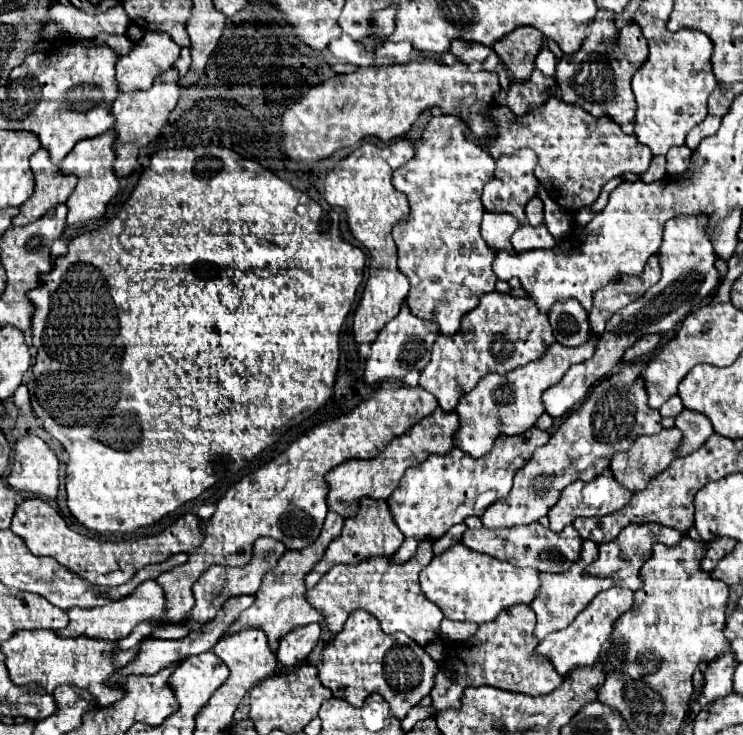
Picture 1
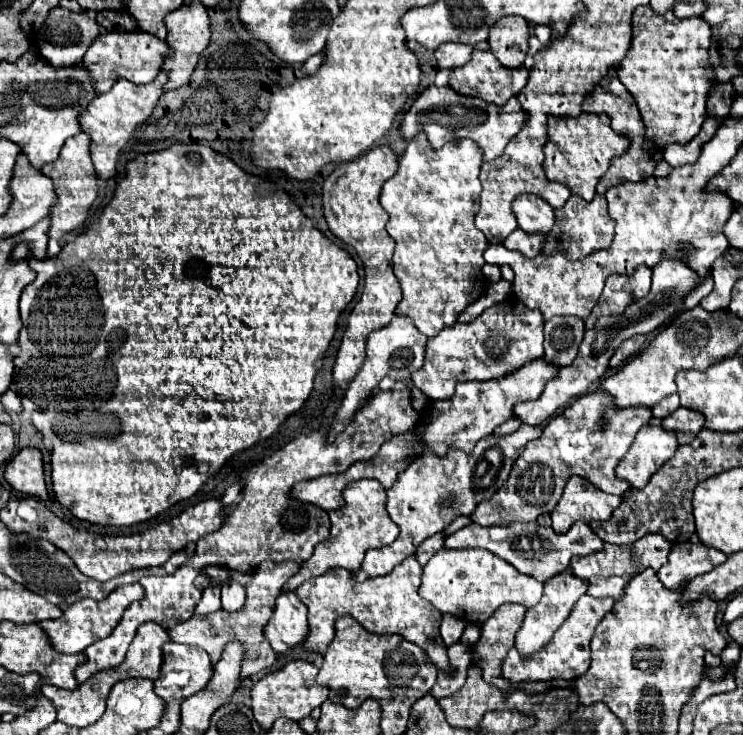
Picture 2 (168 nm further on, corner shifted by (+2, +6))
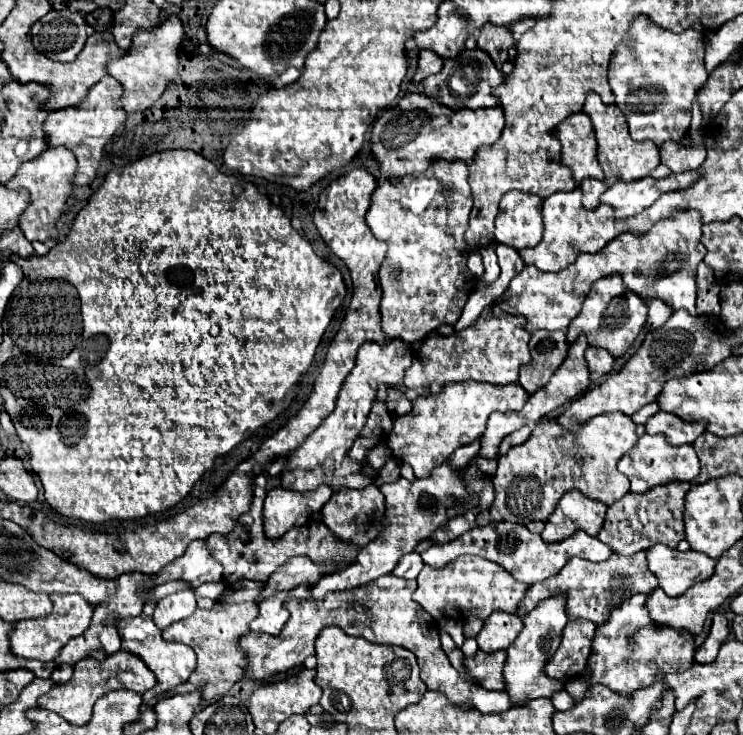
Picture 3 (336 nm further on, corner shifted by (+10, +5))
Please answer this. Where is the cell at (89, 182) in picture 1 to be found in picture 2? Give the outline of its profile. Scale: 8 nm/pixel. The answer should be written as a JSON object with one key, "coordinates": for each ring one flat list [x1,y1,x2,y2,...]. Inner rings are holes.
{"coordinates":[[81,132,81,134,69,138,65,142,57,162,51,162,49,166,43,166,43,172,45,172,45,176,49,176,53,180,55,190,57,190,57,198,59,198,57,204,53,206,51,214,49,214,51,216,49,238,59,240,67,232,81,228,85,224,87,216,89,216,89,210,91,210,93,202,97,200,97,192,99,192,97,172,95,172,95,166,93,166,93,160,91,160,89,146,91,146,91,138,85,132]]}

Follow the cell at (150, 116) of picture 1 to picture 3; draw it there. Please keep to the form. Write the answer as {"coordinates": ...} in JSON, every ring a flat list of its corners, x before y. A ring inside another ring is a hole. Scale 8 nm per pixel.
{"coordinates":[[105,75,91,89,91,95,79,107,65,107,65,109,53,111,45,119,43,133,45,133,47,147,53,149,53,147,63,145,69,151,73,151,75,157,77,157,77,171,75,171,73,185,89,185,95,179,95,173,97,173,105,143,111,139,115,129,125,121,125,111,115,105,121,91,123,91,123,87,113,77]]}

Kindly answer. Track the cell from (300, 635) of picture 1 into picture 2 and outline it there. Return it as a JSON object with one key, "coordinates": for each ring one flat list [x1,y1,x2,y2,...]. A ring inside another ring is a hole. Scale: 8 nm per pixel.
{"coordinates":[[285,592,277,598,273,618,269,620,269,626,265,626,265,636,275,652,289,652,307,640,307,606,295,592]]}

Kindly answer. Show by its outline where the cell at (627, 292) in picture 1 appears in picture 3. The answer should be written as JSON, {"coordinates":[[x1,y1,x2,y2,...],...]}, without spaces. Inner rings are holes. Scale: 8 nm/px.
{"coordinates":[[617,275,613,279,599,279,587,293,579,315,567,327,567,341,573,343,579,335,585,335,589,347,607,349,615,359,619,359,629,351,629,347,641,333,645,323,645,313,647,305,641,299,637,299,637,295,633,295,631,291,625,291]]}

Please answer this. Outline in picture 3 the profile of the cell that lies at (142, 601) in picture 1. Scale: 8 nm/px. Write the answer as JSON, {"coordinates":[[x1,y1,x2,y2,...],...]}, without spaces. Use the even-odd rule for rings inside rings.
{"coordinates":[[51,595,51,601,53,601,53,611,49,615,39,617,39,619,17,621,13,625,13,629,9,631,11,653,15,657,53,661,59,655,59,651,67,645,69,639,83,635,87,631,95,607,91,603,87,603,83,595]]}

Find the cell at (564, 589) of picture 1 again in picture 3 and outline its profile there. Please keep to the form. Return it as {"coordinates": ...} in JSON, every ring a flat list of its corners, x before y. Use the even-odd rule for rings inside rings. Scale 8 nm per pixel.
{"coordinates":[[545,599,523,619,523,631,509,645,505,671,503,671,505,691,509,693,513,705,525,705,525,703,529,703,531,699,537,699,537,697,551,697,555,691,563,689,565,681,545,677,543,667,547,665,547,661,557,651,565,625,567,625,565,599]]}

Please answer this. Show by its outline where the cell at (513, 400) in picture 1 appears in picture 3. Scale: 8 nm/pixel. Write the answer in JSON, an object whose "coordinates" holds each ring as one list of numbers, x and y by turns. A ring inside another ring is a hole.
{"coordinates":[[447,383,441,393,429,397,415,397,411,401,415,405,407,415,393,419,393,429,387,437,387,445,393,451,393,457,401,459,403,463,411,465,413,469,413,455,421,469,413,469,415,477,429,477,429,473,447,461,447,457,463,447,479,439,485,423,493,411,521,411,529,395,521,391,519,383,509,385,491,385,491,383]]}

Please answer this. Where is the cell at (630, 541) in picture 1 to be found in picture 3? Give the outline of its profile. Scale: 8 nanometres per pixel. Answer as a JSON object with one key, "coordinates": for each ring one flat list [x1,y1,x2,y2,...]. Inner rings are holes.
{"coordinates":[[645,551,641,555,631,555,631,557,613,553,607,561,601,561,601,563,589,563,585,559,569,559,569,563,557,575,553,575,553,579,545,579,541,583,529,585,529,591,523,603,519,603,517,607,517,617,523,619,533,607,537,607,539,601,565,593,567,595,567,605,565,605,567,617,587,619,599,627,609,619,611,609,619,607,625,599,637,593,649,595,655,587,657,587,657,577,653,577,653,573,647,571]]}

